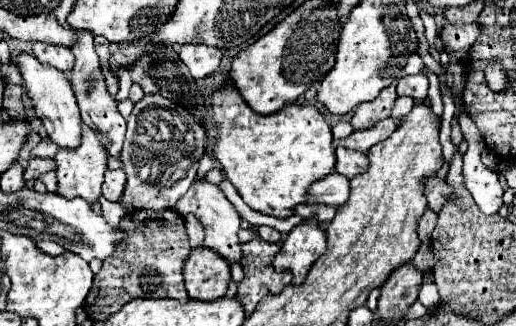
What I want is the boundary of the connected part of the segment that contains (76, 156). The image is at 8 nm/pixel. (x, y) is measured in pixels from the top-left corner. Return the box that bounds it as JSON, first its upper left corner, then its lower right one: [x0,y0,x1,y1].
[55,124,107,202]

